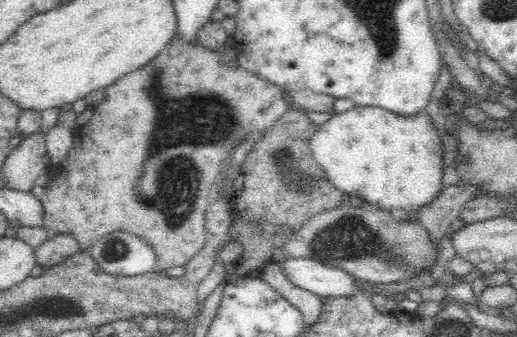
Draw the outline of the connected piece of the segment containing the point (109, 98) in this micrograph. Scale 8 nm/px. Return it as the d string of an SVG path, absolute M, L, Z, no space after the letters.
M176 35L169 43L143 67L135 69L118 79L116 83L104 89L105 98L99 105L89 110L86 117L76 127L76 135L69 149L66 159L57 165L56 176L49 180L44 195L41 197L43 204L43 229L52 229L59 234L71 234L79 242L80 250L90 251L90 247L104 235L115 231L125 231L138 235L155 248L156 270L161 272L175 266L184 266L206 242L205 215L207 214L211 198L209 191L223 162L230 157L229 153L240 143L257 133L267 131L281 117L292 108L289 98L277 85L256 77L243 69L239 64L223 65L219 50L207 49L196 41L187 42Z

